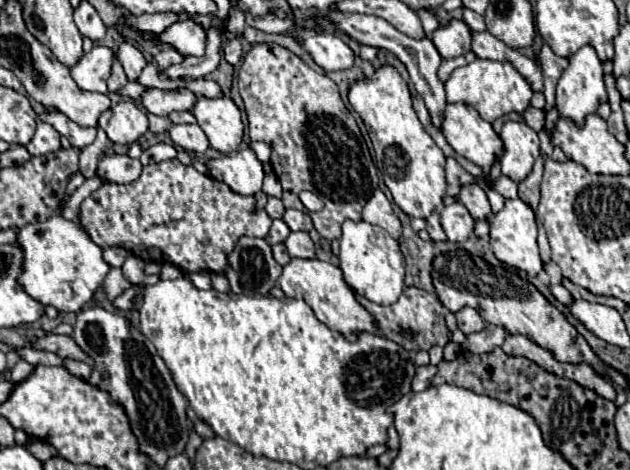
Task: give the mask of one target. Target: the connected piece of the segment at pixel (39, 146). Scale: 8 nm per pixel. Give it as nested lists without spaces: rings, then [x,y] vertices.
[[[39,122],[37,130],[35,130],[35,136],[31,138],[31,142],[25,148],[27,148],[27,152],[31,156],[41,156],[41,154],[47,154],[47,152],[57,152],[61,148],[59,132],[51,124]]]

